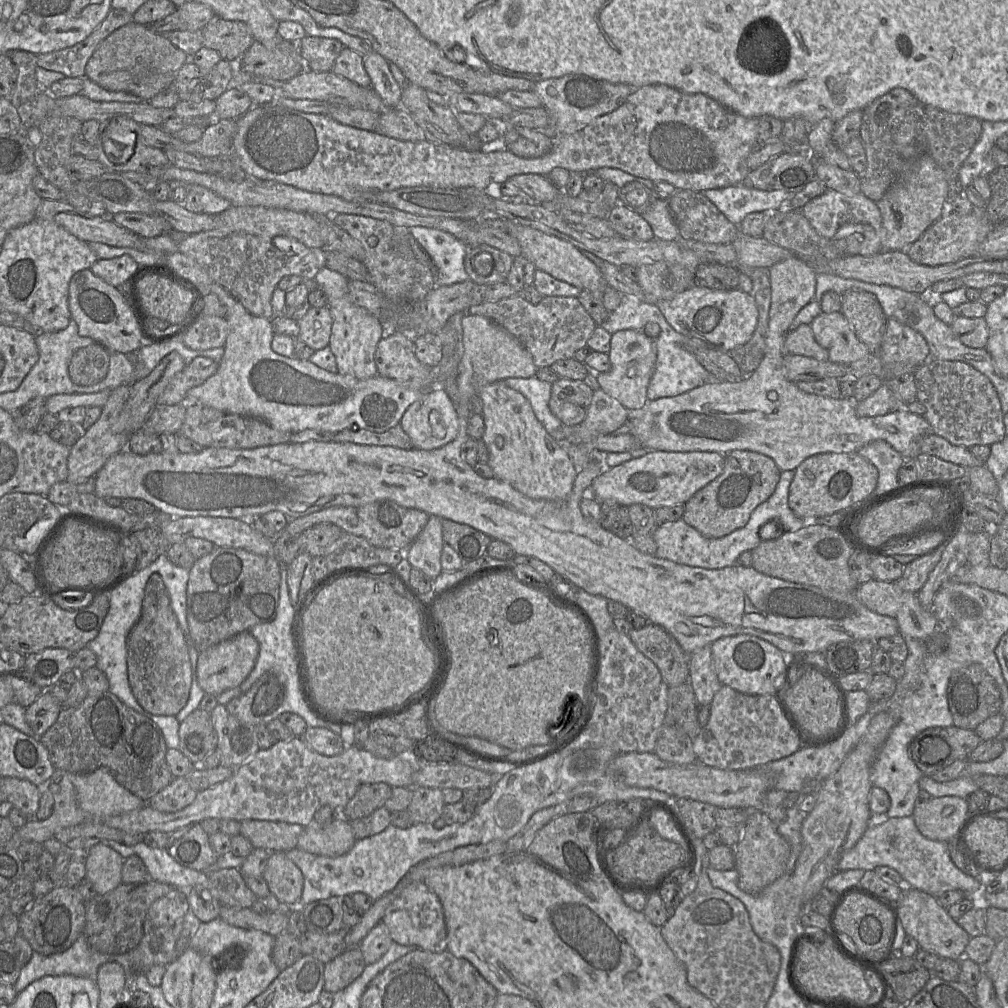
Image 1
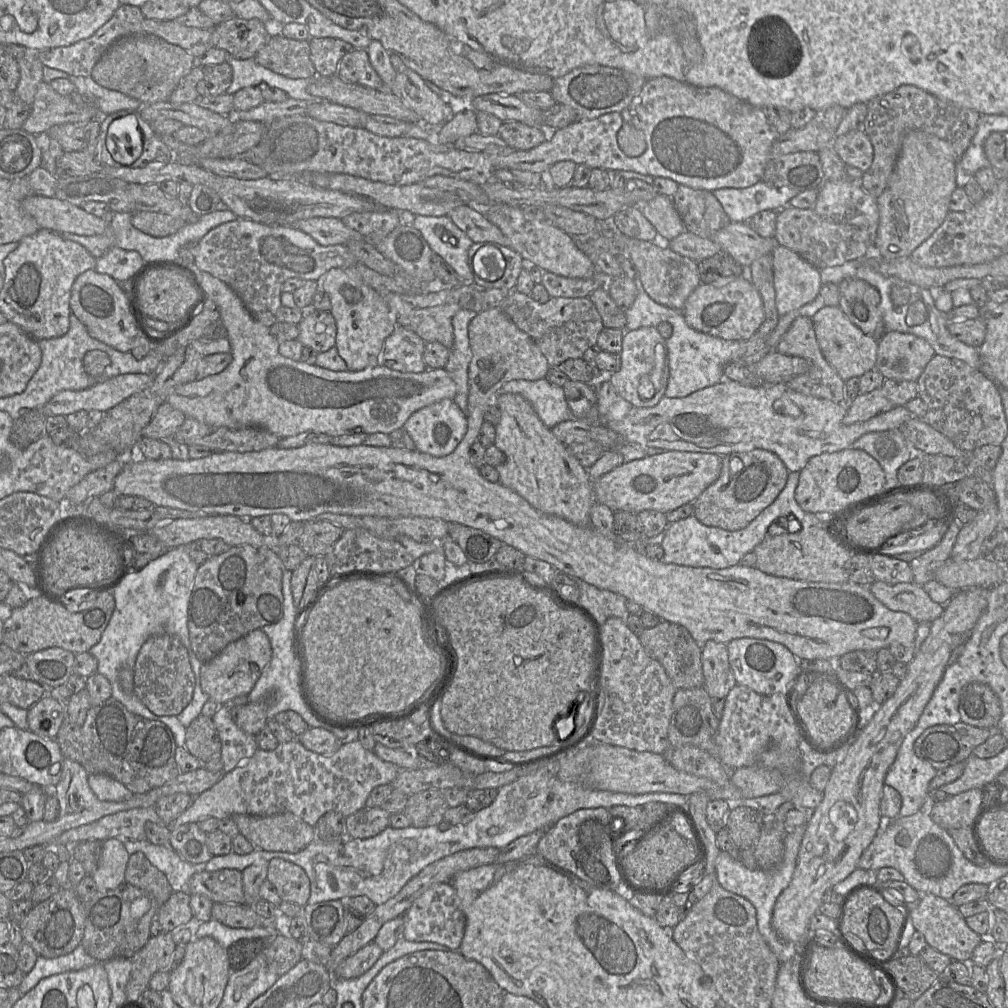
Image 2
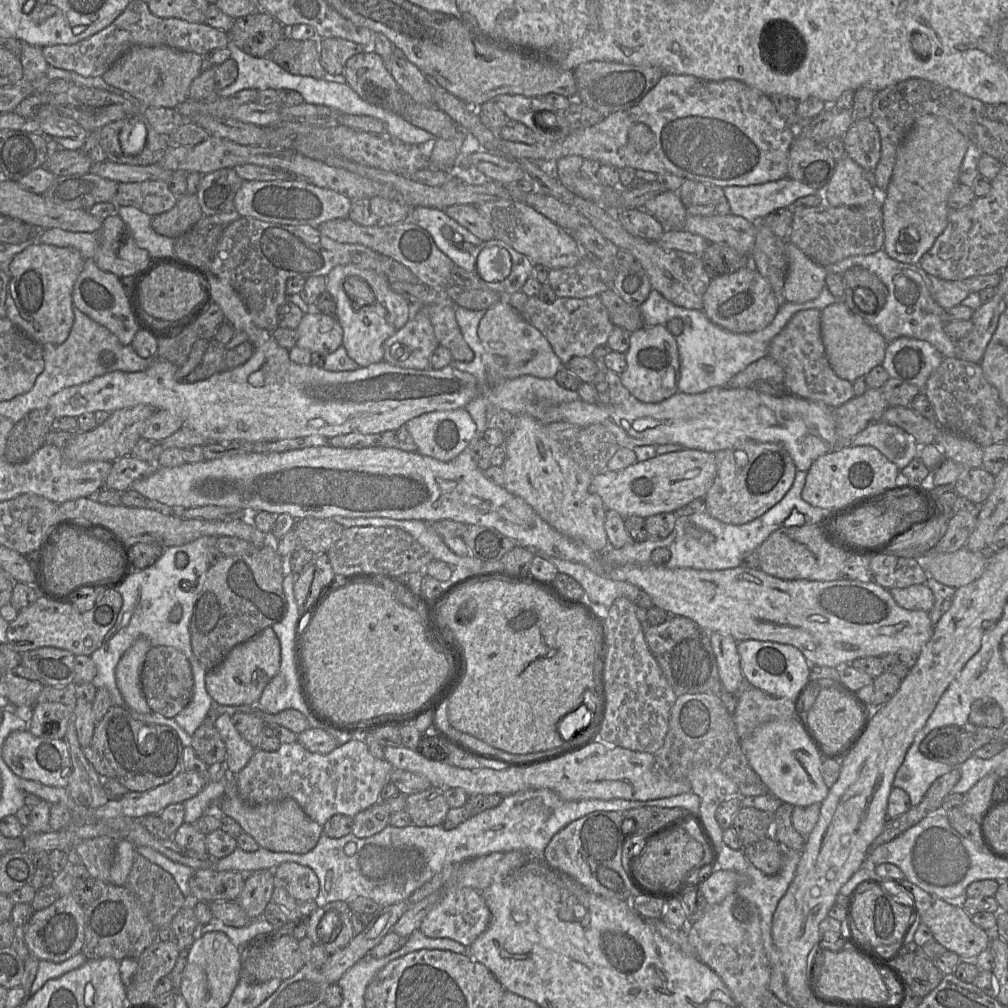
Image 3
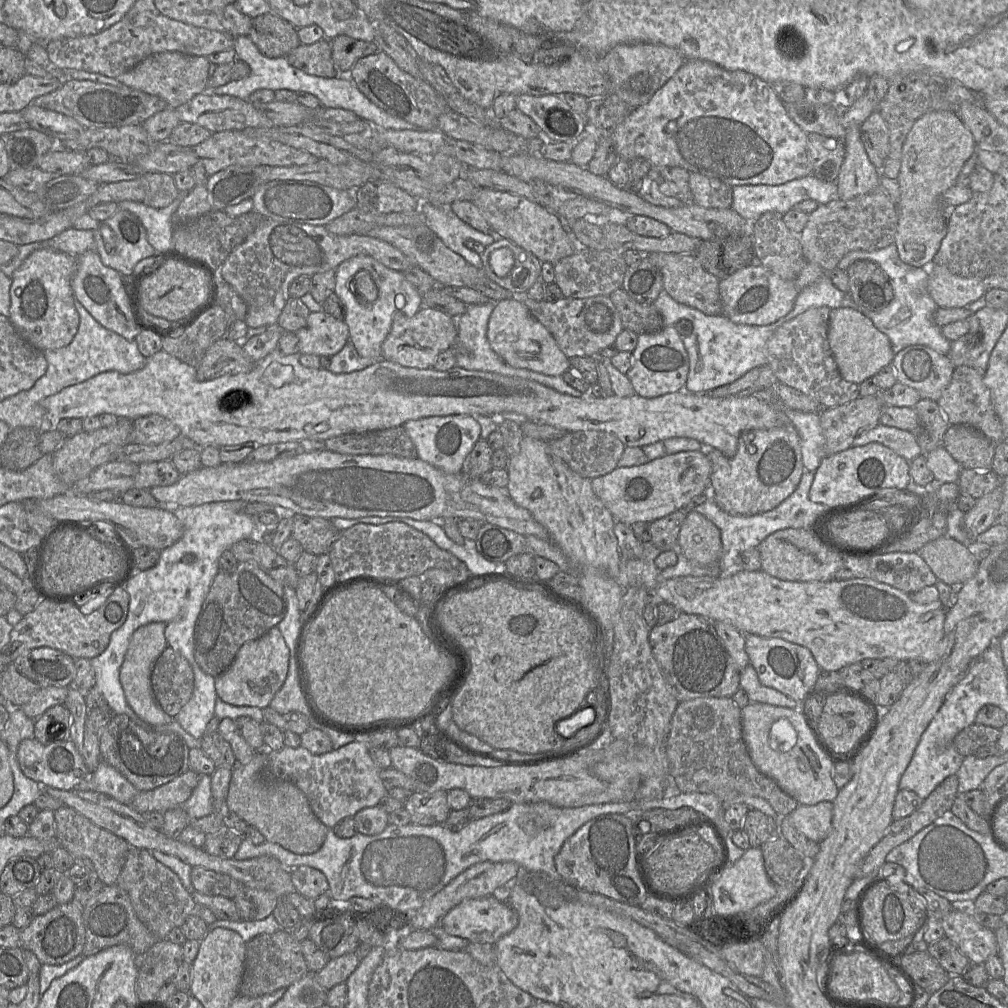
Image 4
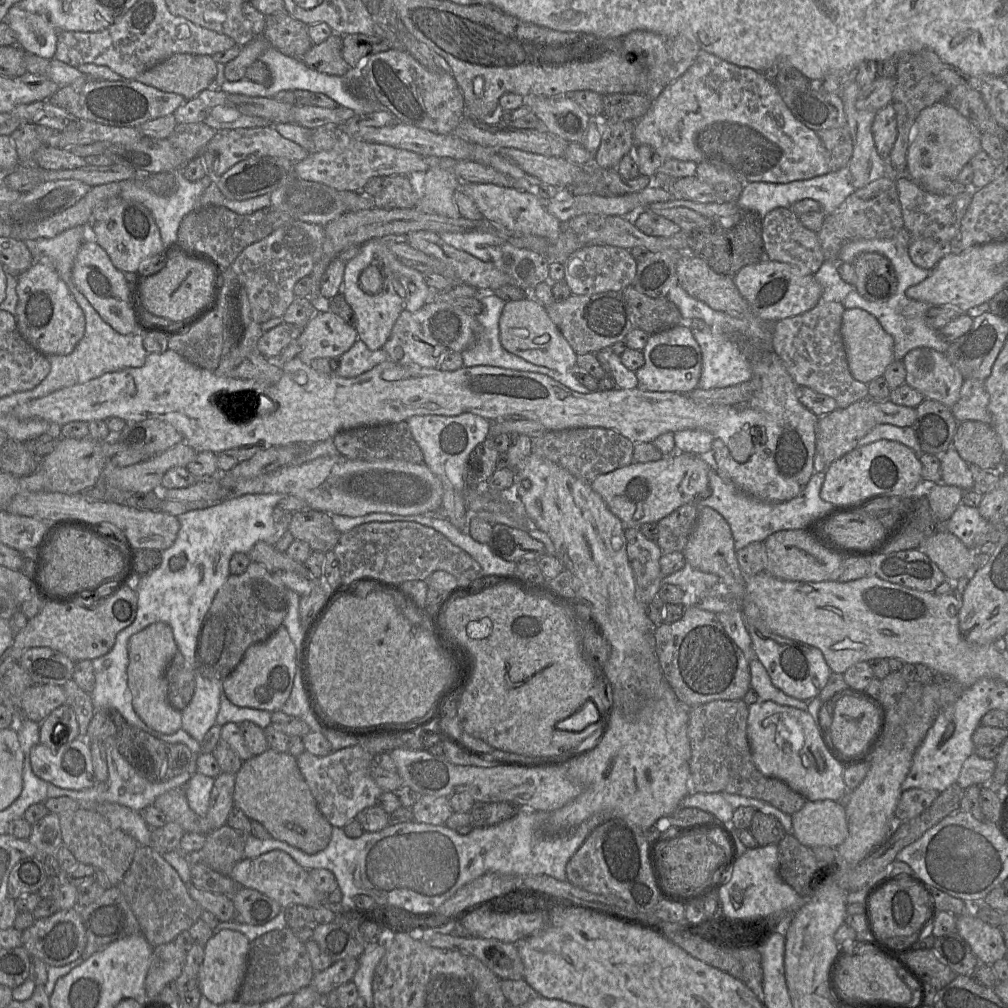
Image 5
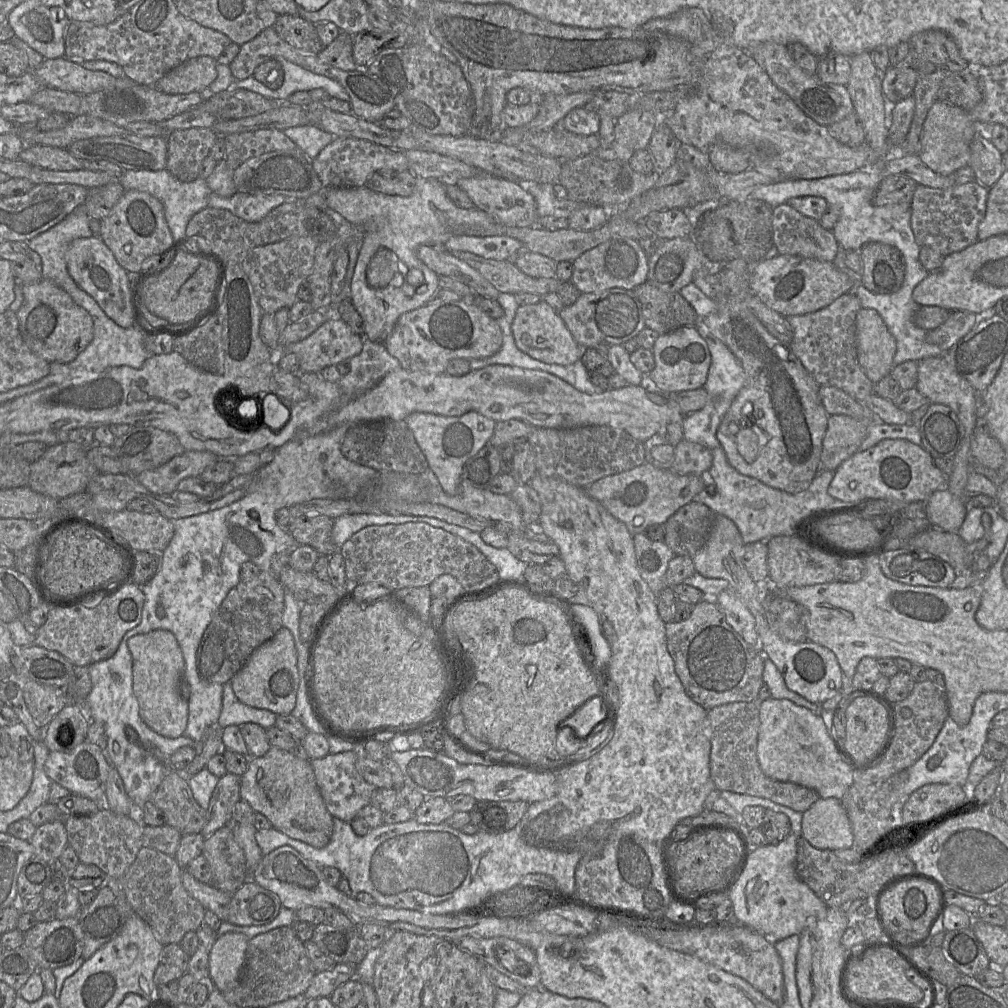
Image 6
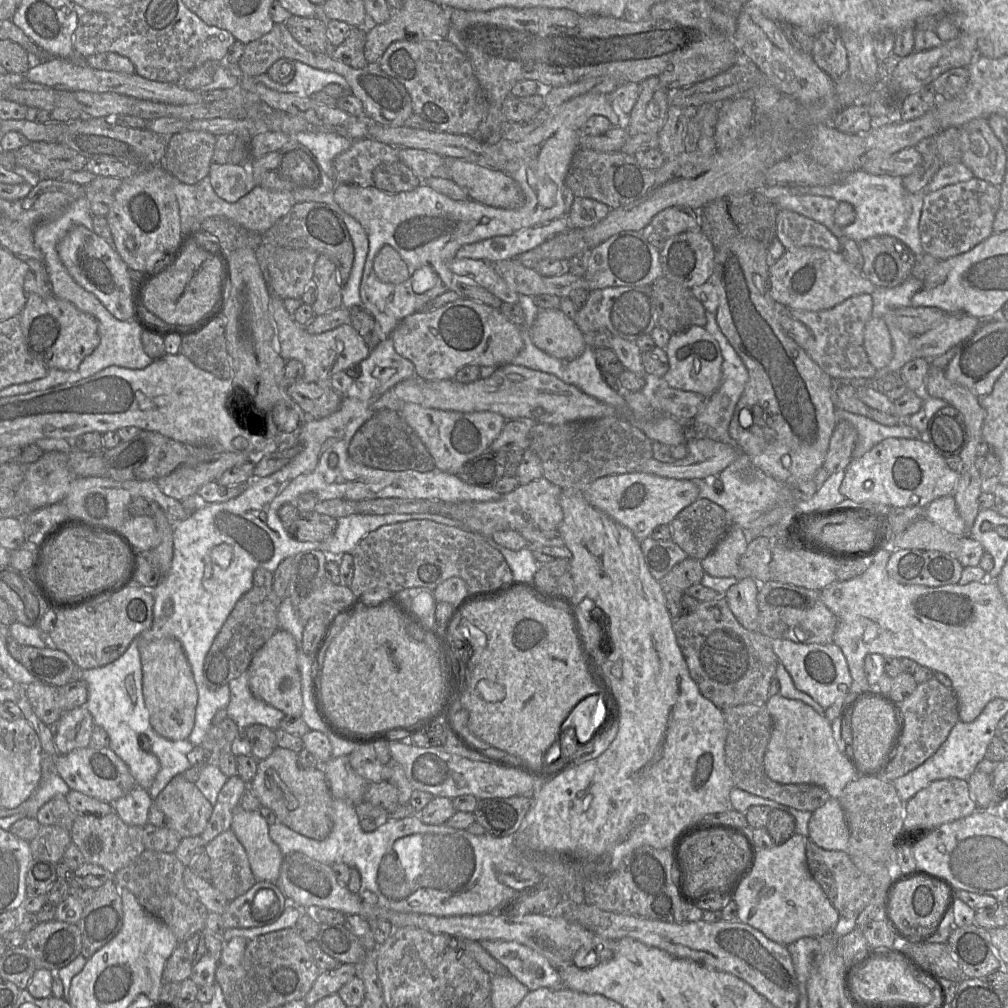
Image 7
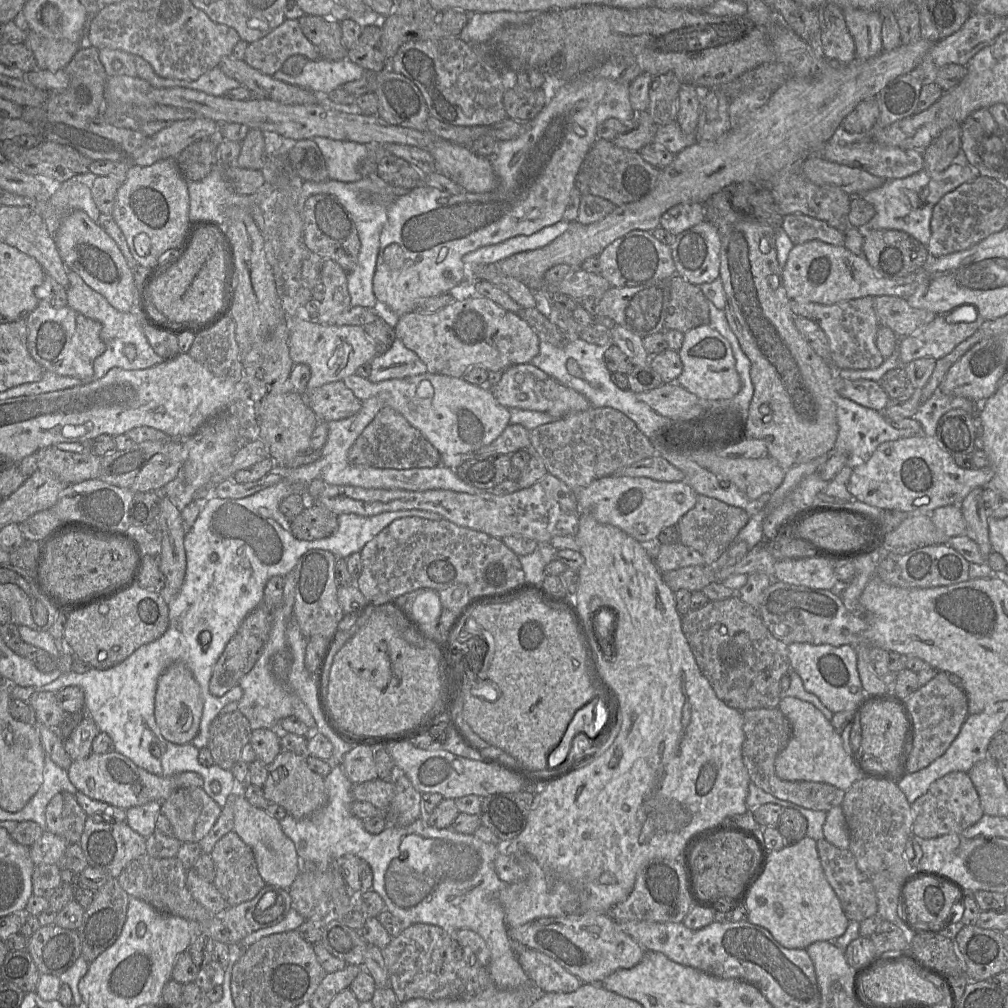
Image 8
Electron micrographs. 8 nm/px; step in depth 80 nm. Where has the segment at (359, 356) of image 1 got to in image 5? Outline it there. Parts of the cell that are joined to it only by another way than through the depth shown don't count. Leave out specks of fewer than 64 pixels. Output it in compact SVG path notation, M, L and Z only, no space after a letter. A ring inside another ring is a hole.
M390 236L371 239L362 244L358 253L345 263L341 292L355 313L354 328L358 339L372 351L383 348L402 311L418 311L430 300L433 292L426 284L424 274L403 265L389 250L384 238L394 239ZM371 264L378 265L383 275L382 289L375 295L367 294L359 287L361 272Z

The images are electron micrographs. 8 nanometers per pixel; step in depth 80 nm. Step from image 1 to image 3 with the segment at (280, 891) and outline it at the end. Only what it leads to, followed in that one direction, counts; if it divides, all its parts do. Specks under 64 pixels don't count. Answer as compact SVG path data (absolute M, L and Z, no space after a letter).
M284 862L273 870L276 886L283 887L298 902L314 901L320 892L320 882L309 867Z

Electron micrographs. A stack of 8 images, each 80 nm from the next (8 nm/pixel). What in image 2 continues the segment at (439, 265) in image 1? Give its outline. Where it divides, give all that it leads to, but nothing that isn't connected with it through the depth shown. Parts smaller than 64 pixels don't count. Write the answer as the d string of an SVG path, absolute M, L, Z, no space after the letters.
M412 215L411 225L421 232L432 251L454 269L463 280L463 284L474 283L468 264L468 251L473 241L448 215Z

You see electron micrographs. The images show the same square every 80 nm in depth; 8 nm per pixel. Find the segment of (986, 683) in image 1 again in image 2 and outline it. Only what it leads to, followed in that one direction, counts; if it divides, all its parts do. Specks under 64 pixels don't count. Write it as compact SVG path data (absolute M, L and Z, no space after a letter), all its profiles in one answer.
M973 682L961 690L959 713L962 723L997 730L1002 710L998 696L988 685Z

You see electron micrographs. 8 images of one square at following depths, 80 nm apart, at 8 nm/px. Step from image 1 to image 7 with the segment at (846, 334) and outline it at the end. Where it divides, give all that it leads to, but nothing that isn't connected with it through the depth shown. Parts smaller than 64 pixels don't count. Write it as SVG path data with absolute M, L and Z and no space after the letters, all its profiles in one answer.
M873 315L865 324L863 346L876 370L887 366L893 356L893 342L884 320Z

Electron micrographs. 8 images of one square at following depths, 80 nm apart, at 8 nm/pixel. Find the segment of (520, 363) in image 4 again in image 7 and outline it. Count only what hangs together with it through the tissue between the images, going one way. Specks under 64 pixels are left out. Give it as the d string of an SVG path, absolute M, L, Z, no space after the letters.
M540 309L527 331L537 348L559 359L573 360L586 347L583 333L560 309Z

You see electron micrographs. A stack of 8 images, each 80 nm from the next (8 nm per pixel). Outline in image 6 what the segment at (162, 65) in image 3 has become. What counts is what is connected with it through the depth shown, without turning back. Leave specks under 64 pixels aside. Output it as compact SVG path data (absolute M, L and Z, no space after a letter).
M210 56L189 59L167 72L153 86L166 94L207 92L217 77L217 61Z

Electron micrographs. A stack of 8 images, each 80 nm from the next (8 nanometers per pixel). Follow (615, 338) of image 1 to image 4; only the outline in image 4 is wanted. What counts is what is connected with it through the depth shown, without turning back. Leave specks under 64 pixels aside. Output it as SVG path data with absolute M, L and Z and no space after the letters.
M665 326L660 331L638 335L638 342L632 351L632 364L626 373L634 393L654 398L684 390L690 363L683 337L675 326Z

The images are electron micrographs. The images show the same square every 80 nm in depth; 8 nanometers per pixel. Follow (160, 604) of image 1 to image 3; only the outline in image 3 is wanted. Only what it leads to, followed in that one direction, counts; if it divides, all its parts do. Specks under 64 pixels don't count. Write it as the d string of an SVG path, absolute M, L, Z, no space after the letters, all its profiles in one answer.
M153 646L148 651L141 671L142 691L152 712L174 718L190 703L194 694L192 668L187 657L172 646Z

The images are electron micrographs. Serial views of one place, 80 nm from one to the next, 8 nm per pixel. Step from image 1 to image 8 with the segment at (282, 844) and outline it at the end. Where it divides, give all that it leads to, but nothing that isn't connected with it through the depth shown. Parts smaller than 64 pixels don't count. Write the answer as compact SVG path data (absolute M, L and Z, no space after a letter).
M282 750L275 760L267 765L267 772L267 779L262 787L265 797L285 808L295 819L309 817L327 804L324 777L309 768L305 757Z

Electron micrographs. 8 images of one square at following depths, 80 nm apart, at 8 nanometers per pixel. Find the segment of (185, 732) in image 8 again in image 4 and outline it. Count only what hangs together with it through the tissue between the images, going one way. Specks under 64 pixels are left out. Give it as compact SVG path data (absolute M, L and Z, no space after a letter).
M152 622L139 627L130 639L119 672L120 683L129 706L140 719L150 725L164 725L174 720L157 703L151 685L151 674L154 664L167 647L164 623Z

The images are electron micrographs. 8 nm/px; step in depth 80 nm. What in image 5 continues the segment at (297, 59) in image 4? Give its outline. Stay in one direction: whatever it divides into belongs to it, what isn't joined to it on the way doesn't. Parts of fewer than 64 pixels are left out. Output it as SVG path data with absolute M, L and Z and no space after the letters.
M332 34L322 43L313 44L301 57L301 61L318 72L344 75L351 67L342 57L342 39L341 35Z

